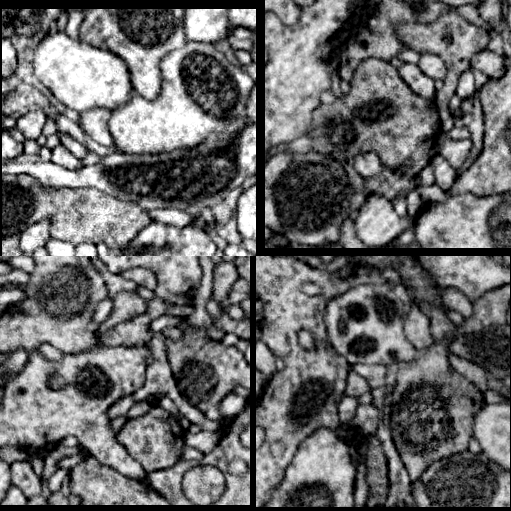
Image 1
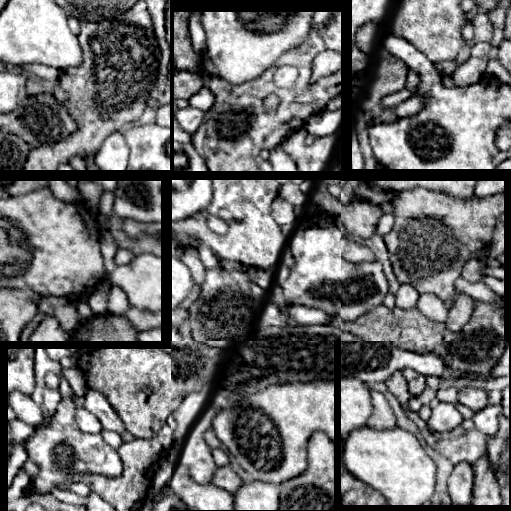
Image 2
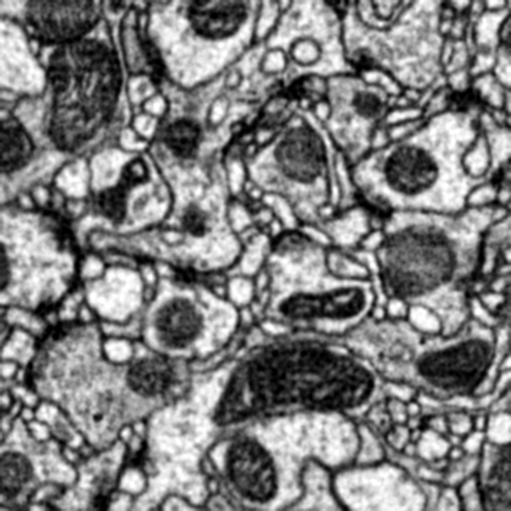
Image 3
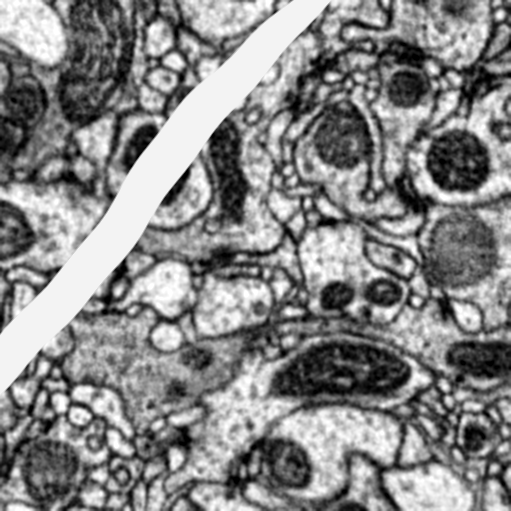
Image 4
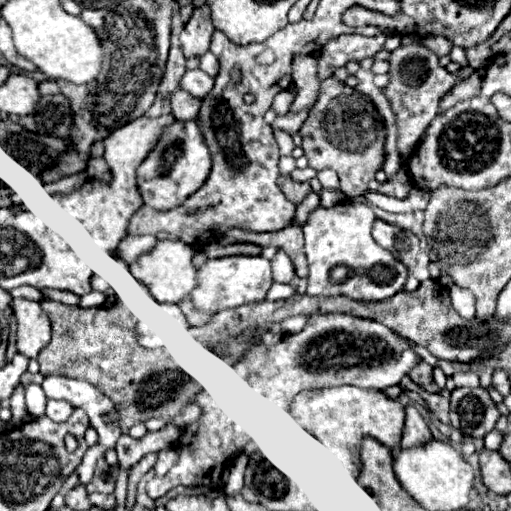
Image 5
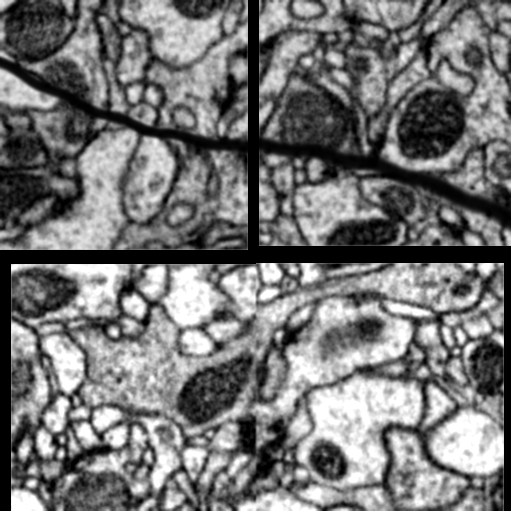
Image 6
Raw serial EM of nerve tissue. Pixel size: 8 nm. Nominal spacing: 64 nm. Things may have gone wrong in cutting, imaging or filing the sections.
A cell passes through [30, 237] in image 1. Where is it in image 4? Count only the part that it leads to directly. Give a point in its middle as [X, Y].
[476, 255]

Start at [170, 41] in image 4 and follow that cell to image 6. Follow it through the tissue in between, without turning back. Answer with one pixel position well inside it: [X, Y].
[131, 68]

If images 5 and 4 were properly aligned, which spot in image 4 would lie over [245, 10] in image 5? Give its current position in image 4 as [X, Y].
[219, 4]

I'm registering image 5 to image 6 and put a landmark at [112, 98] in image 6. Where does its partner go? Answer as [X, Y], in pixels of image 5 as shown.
[175, 57]

